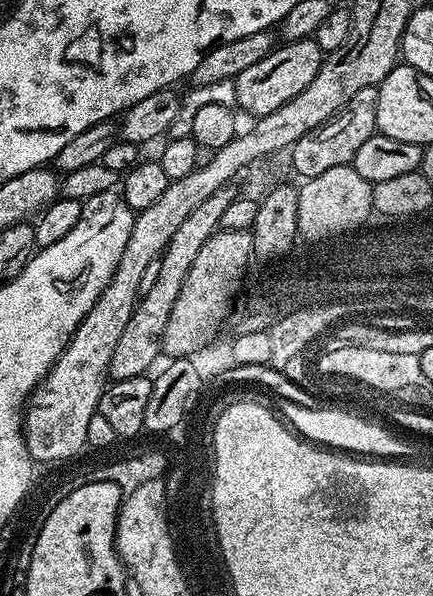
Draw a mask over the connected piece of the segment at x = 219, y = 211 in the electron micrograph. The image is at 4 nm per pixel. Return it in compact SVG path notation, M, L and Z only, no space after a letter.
M226 185L217 189L217 193L205 197L205 201L201 201L201 205L197 205L197 209L193 209L193 213L185 217L177 233L173 233L167 247L164 247L157 263L159 272L156 273L155 280L153 280L154 275L150 280L151 288L149 283L136 302L135 312L129 317L129 325L125 325L117 341L117 349L113 349L109 371L115 379L147 375L150 367L155 363L155 358L160 358L165 325L169 323L169 313L173 313L173 301L177 301L177 293L181 293L181 285L189 269L193 269L193 257L201 253L201 245L209 241L211 234L219 227L223 212L237 198L237 192L233 188L234 186Z

